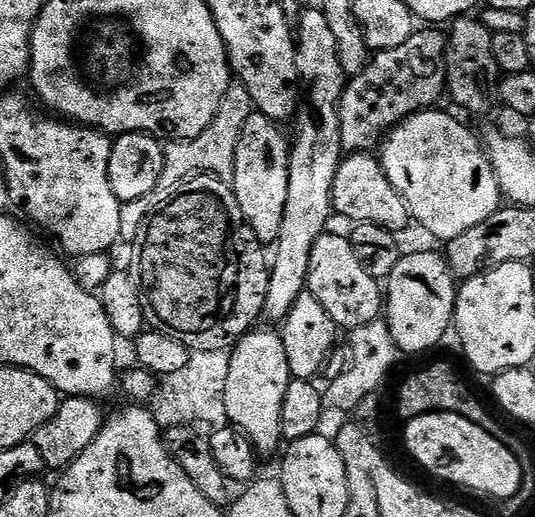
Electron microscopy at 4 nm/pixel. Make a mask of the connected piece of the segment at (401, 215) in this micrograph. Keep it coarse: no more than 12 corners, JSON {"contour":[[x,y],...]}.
{"contour":[[372,153],[342,157],[331,196],[350,223],[410,225]]}

